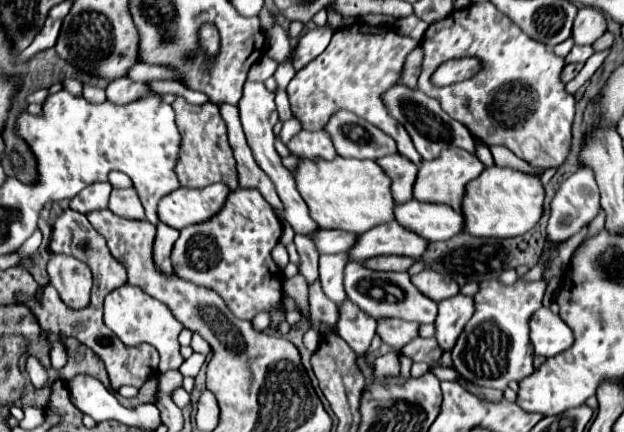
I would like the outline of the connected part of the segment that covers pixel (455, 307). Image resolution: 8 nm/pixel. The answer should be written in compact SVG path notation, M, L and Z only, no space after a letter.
M456 294L452 298L438 302L438 318L434 326L436 326L436 342L442 352L454 348L454 342L458 340L460 332L464 330L472 314L474 314L474 300L470 296Z

